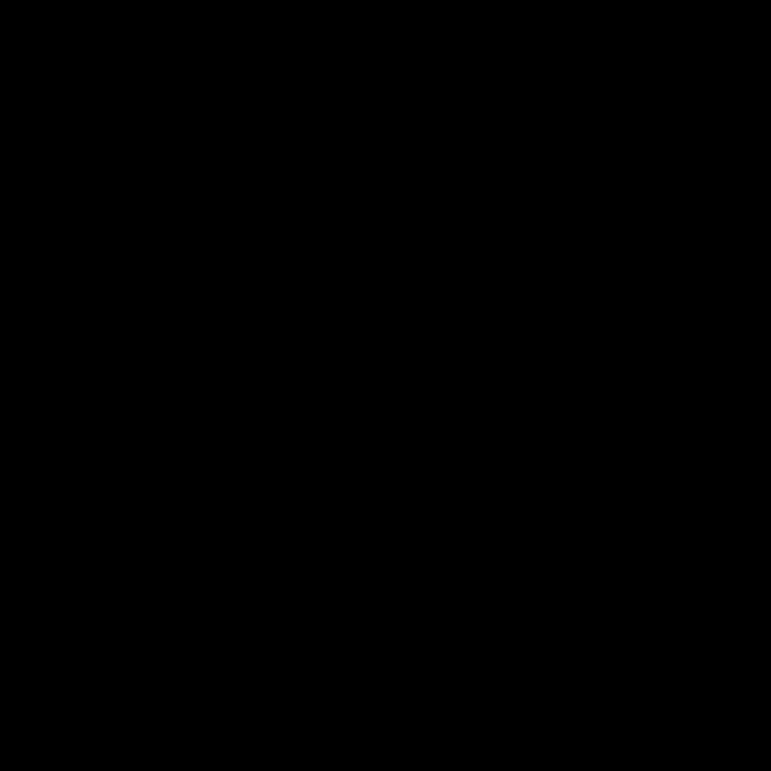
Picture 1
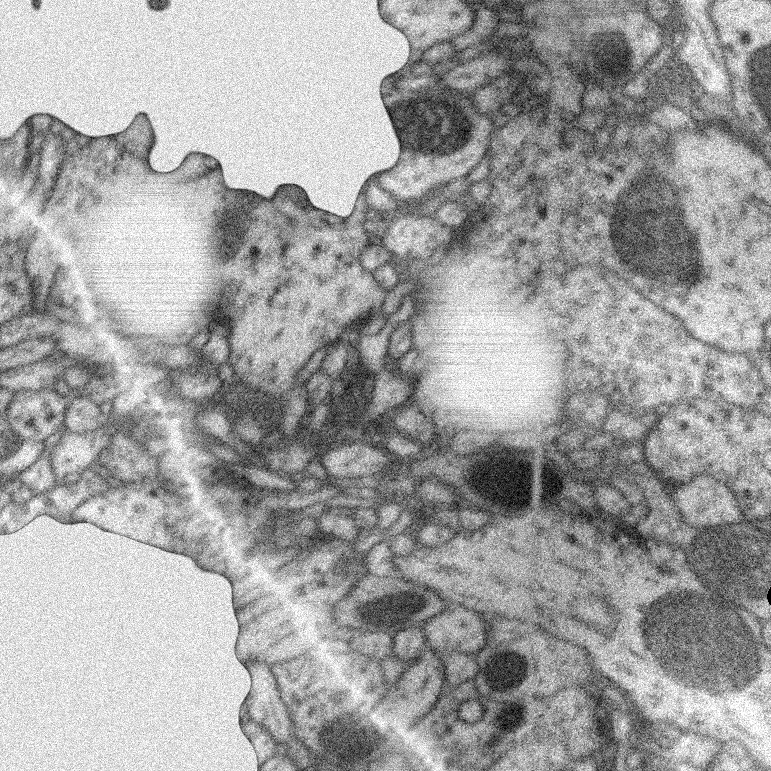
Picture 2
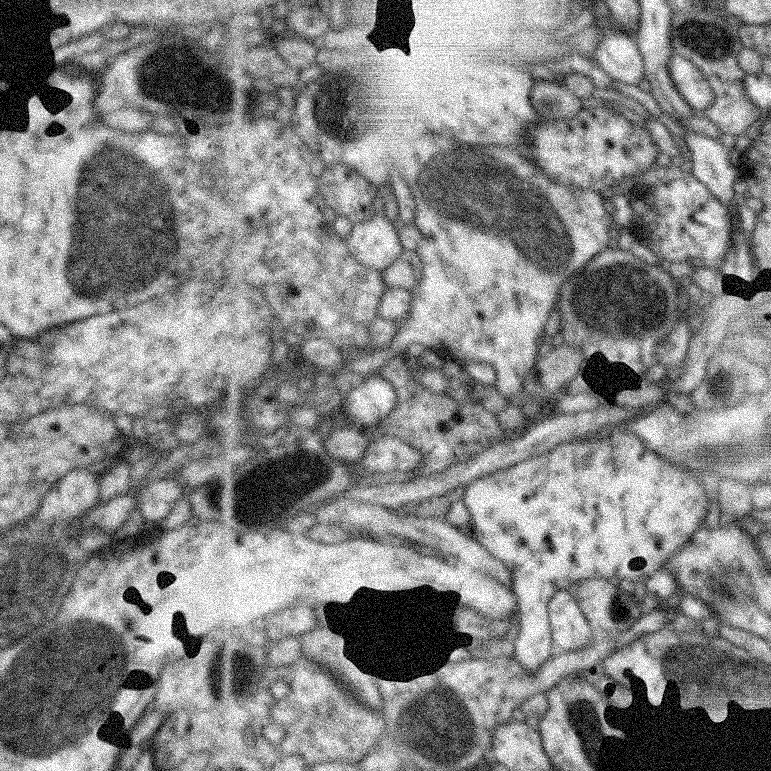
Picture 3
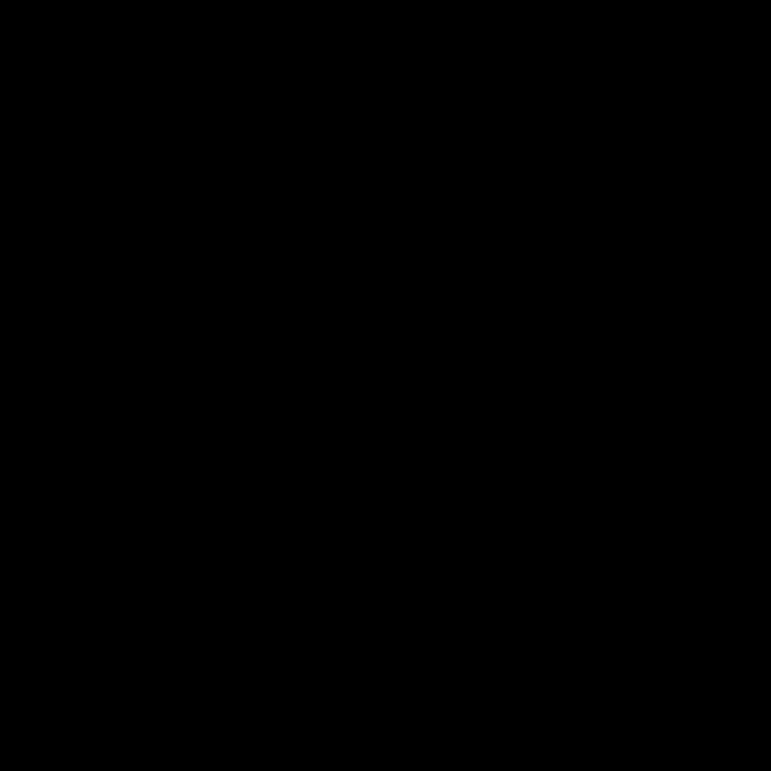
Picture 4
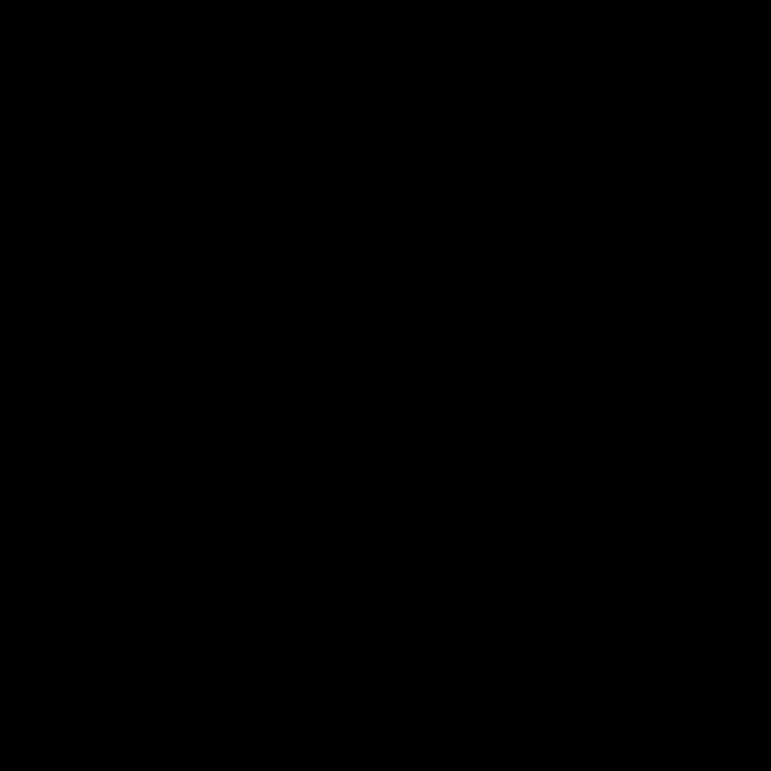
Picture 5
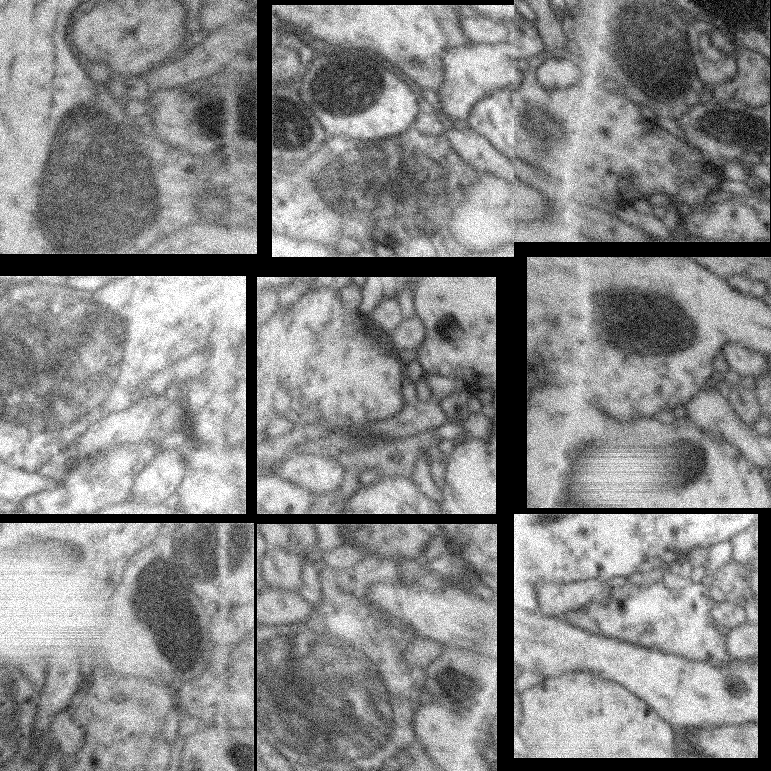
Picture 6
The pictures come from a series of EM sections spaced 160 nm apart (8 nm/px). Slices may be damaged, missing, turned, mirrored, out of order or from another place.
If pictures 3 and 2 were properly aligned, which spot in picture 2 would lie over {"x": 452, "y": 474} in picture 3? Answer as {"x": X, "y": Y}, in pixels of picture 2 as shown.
{"x": 315, "y": 479}

